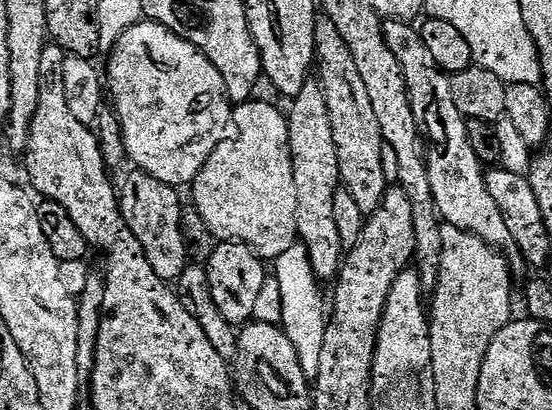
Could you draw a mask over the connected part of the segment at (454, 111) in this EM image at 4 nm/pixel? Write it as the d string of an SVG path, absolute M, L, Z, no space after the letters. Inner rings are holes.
M404 19L388 20L384 24L385 40L387 49L395 53L403 69L415 121L421 134L425 136L431 193L438 216L448 226L475 233L475 237L487 241L487 245L504 249L503 254L509 261L509 270L514 276L521 277L521 274L527 271L526 261L520 251L513 246L511 229L507 229L507 221L503 213L499 213L499 205L495 205L491 193L487 191L486 168L479 161L479 157L475 157L471 141L467 141L467 120L459 113L455 97L451 97L449 75L442 71L439 65L435 65L435 57L431 57L427 45L423 45L420 30L413 26L412 22Z

